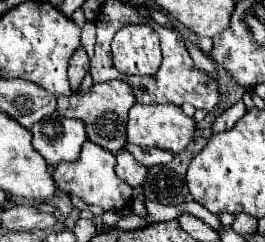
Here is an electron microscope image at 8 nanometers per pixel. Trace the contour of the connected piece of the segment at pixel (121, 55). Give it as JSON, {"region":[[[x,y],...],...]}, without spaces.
{"region":[[[128,25],[119,30],[111,44],[113,64],[123,75],[155,75],[161,65],[159,37],[149,25]]]}

